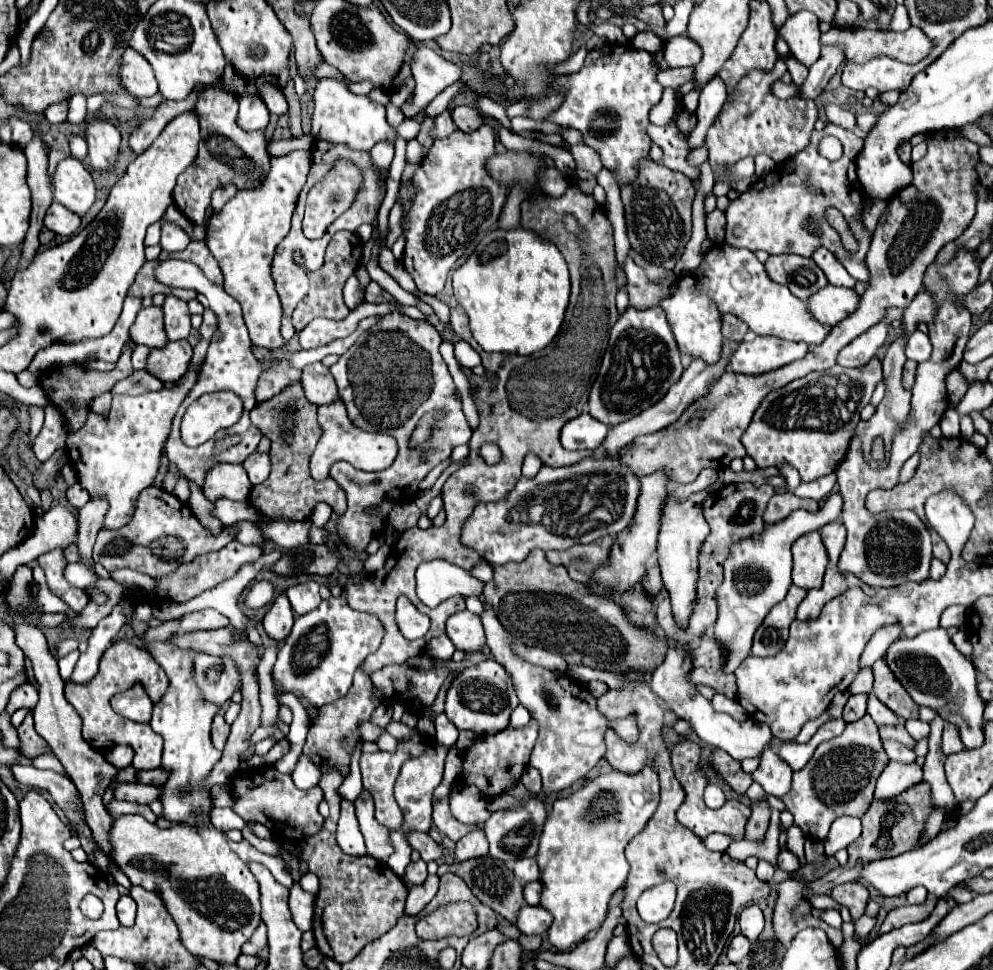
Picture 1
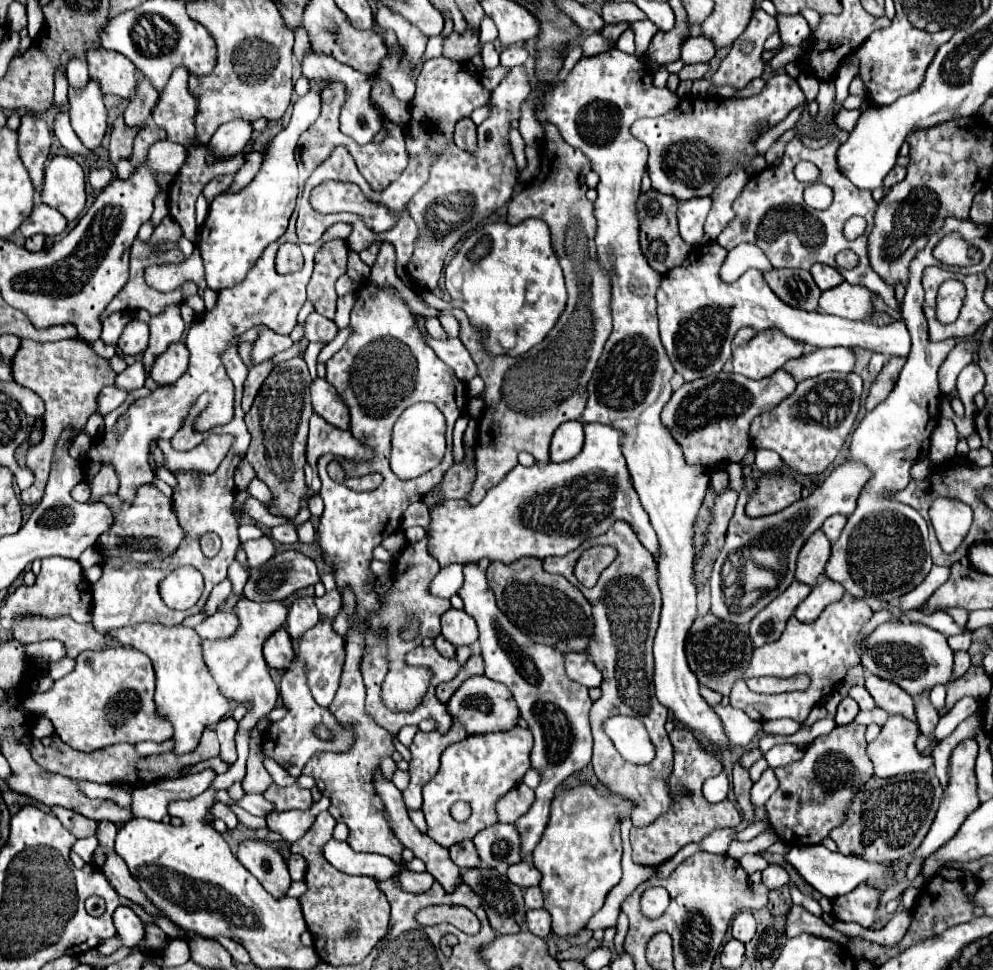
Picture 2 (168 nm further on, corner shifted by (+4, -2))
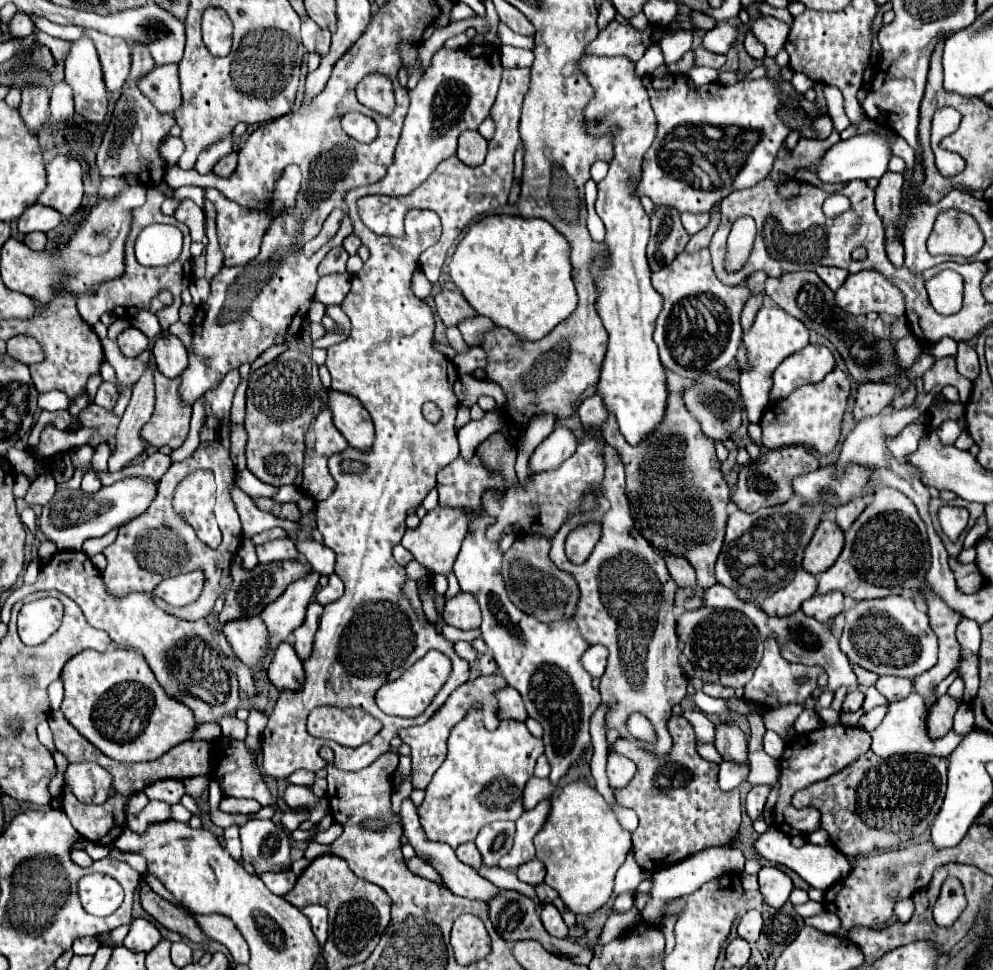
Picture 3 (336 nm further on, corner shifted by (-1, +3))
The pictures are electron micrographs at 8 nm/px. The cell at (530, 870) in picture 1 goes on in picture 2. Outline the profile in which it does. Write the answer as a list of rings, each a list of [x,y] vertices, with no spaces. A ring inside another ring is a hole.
[[[517,863],[517,865],[511,865],[509,871],[507,871],[507,877],[511,883],[527,889],[527,887],[535,887],[539,885],[539,879],[541,879],[541,873],[535,869],[533,863]]]

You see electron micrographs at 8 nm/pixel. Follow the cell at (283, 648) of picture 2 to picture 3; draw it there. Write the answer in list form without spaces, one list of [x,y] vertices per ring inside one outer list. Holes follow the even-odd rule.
[[[282,642],[276,648],[276,654],[268,666],[268,680],[282,692],[282,690],[298,690],[304,682],[304,666],[302,660],[296,656],[294,648],[288,642]]]

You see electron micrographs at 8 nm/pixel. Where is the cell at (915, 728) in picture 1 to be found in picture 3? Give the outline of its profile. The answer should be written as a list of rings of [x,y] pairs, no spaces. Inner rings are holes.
[[[910,692],[904,700],[890,704],[890,712],[884,716],[880,726],[870,732],[870,736],[872,736],[872,752],[882,756],[882,758],[894,756],[894,754],[930,754],[930,756],[948,758],[958,748],[958,744],[962,742],[964,734],[956,734],[954,730],[950,730],[940,740],[930,740],[926,736],[926,722],[924,722],[926,710],[928,708],[924,706],[924,698],[918,696],[916,692]]]

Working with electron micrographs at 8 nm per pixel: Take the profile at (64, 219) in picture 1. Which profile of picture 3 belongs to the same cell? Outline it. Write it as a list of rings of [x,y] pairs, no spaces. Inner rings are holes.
[[[36,202],[30,208],[26,208],[22,212],[22,216],[18,218],[18,232],[22,232],[22,234],[50,232],[50,230],[58,228],[60,222],[62,222],[60,212],[54,212],[54,208],[46,208],[44,204]]]

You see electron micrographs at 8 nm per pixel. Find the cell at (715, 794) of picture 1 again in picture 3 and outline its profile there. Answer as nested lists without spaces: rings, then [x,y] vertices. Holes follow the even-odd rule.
[[[722,762],[720,764],[720,774],[718,774],[718,786],[722,790],[732,790],[736,786],[740,786],[740,782],[744,782],[750,774],[750,768],[746,764],[738,764],[738,762]]]

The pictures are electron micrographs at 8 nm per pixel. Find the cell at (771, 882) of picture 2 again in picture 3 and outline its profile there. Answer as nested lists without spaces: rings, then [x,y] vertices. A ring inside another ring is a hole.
[[[764,866],[758,872],[758,886],[764,902],[772,908],[782,908],[792,892],[792,880],[776,866]]]

